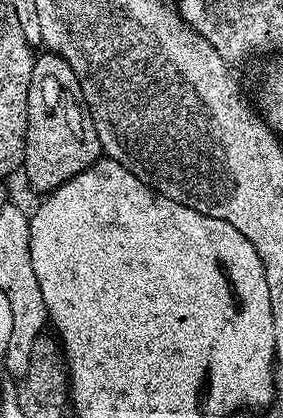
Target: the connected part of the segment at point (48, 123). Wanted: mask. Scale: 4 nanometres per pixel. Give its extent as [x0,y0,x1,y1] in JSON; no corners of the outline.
[23,52,102,194]

